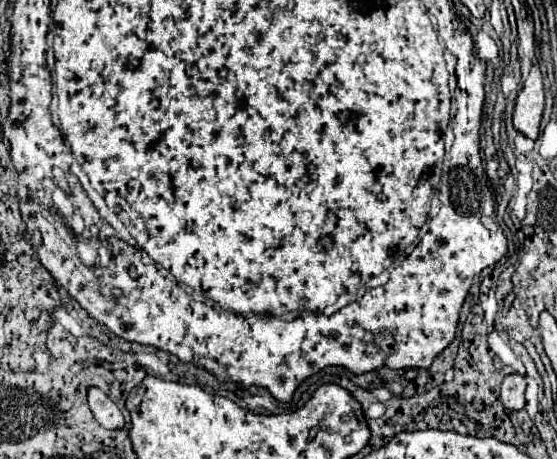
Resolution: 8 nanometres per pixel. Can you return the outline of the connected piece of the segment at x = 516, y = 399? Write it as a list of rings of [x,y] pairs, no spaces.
[[[511,374],[503,380],[501,386],[501,402],[509,410],[521,410],[525,408],[525,376]]]

